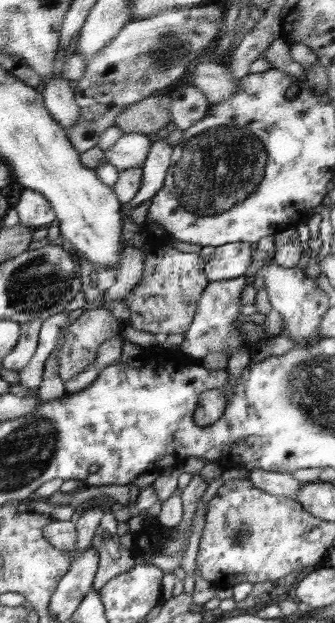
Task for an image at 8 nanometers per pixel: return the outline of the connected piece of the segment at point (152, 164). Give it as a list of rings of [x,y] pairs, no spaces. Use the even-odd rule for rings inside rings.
[[[160,139],[151,144],[142,169],[142,185],[135,198],[125,205],[125,215],[132,213],[147,200],[151,200],[163,188],[164,181],[172,160],[174,147],[167,140]]]

